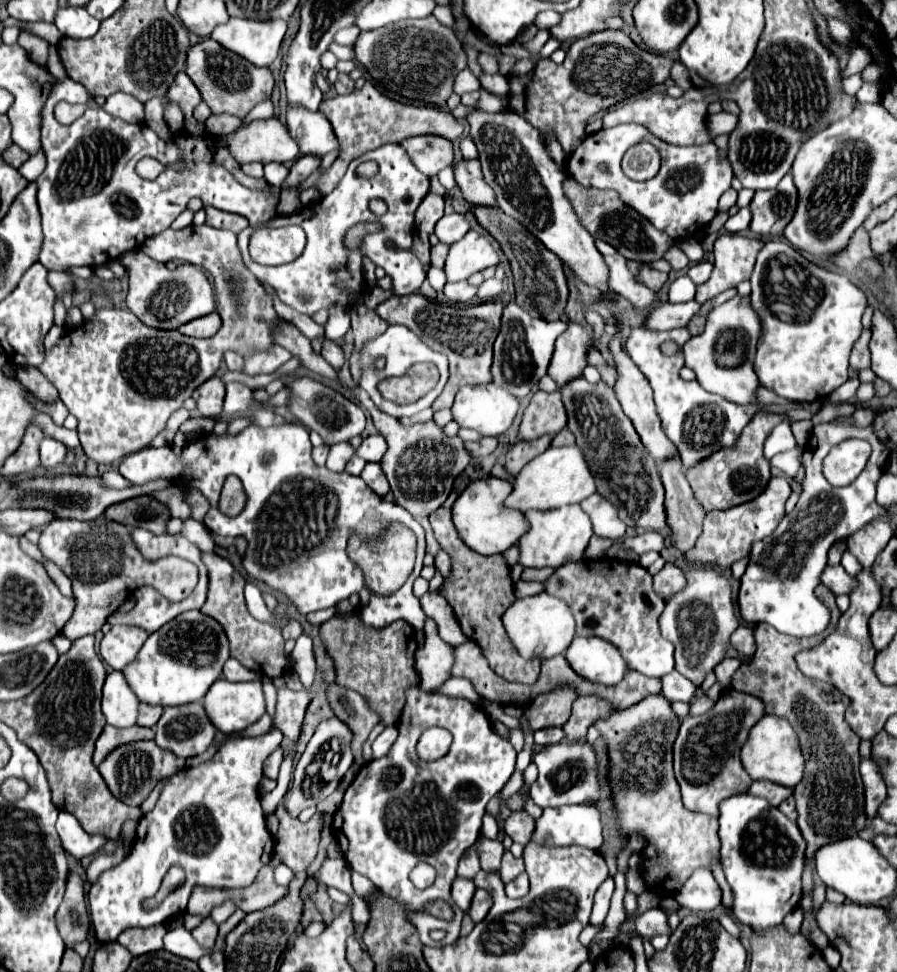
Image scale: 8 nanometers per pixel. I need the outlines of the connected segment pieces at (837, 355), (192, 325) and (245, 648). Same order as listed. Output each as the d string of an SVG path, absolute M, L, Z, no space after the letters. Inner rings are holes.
M774 237L758 253L752 273L752 307L762 321L762 335L754 359L754 371L762 387L788 401L818 401L830 395L848 379L848 357L862 333L860 317L866 309L866 295L848 277L830 273L802 257L786 239Z
M214 311L214 313L206 315L206 317L198 317L198 319L190 321L190 323L186 323L186 325L182 325L180 331L184 335L188 335L188 337L200 337L200 339L204 339L204 337L212 337L220 329L220 325L222 325L222 319Z
M202 553L202 563L208 567L210 585L208 585L206 603L202 605L200 613L214 617L222 625L222 629L230 641L230 655L234 659L244 659L244 667L248 667L252 671L260 671L260 675L266 675L270 671L270 679L288 673L292 659L284 651L284 639L282 639L280 629L276 629L268 623L256 621L246 609L246 603L244 603L246 581L244 581L244 577L234 571L230 561L226 561L214 553Z

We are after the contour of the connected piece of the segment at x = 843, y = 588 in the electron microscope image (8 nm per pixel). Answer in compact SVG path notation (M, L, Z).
M842 565L826 567L822 573L822 583L836 595L850 595L854 591L854 577L850 577Z

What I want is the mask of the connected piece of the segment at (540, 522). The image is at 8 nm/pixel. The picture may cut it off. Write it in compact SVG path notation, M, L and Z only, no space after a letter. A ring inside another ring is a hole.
M566 505L552 511L526 511L524 517L530 523L530 529L518 541L518 547L520 547L518 563L522 567L556 569L566 561L580 561L584 557L584 549L592 537L592 523L578 505Z

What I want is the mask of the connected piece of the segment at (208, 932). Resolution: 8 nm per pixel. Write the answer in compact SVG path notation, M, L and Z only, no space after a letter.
M206 917L206 919L192 931L192 937L194 937L204 949L214 947L216 935L218 935L218 923L214 923L212 917Z

